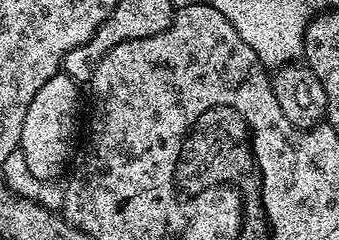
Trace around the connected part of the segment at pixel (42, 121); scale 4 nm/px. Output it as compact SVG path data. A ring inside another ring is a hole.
M59 73L51 77L51 81L47 81L39 93L35 93L35 97L31 97L31 105L27 105L27 121L23 121L19 150L27 160L27 169L31 169L35 177L57 181L62 178L61 174L66 174L70 166L69 154L73 151L73 138L77 135L77 110L81 107L81 91L82 88L70 75Z

